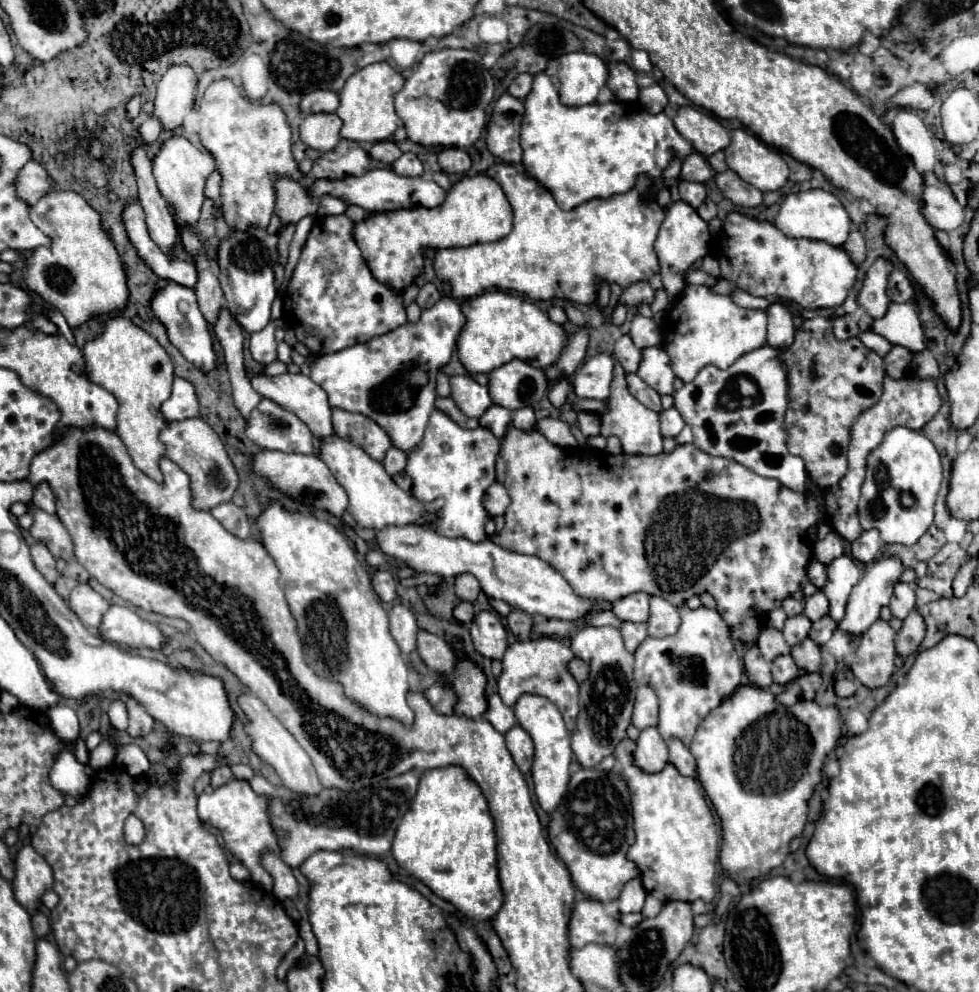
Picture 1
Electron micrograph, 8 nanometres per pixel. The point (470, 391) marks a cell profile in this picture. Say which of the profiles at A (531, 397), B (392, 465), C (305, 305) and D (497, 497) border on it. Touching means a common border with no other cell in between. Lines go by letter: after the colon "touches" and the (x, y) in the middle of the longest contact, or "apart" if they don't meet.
A: touches (490, 395)
B: apart
C: apart
D: apart

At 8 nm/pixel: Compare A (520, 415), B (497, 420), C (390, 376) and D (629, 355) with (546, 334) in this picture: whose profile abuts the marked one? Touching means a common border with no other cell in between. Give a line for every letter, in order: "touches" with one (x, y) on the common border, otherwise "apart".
A: apart
B: apart
C: touches (461, 328)
D: apart

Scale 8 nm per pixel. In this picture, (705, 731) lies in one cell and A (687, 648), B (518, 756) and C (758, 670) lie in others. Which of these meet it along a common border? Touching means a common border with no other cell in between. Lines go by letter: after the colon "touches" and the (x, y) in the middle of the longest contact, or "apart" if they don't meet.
A: touches (710, 711)
B: apart
C: touches (757, 686)

